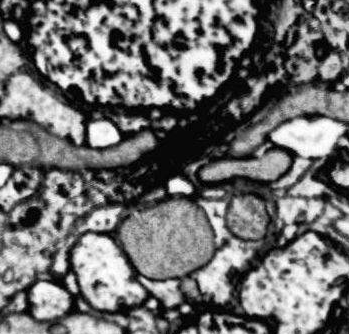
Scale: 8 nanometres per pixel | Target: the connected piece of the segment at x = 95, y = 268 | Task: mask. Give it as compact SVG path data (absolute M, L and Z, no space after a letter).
M84 233L70 251L70 269L76 273L80 293L92 309L102 313L124 311L142 305L148 299L146 289L136 281L136 271L130 265L118 243L104 233Z

